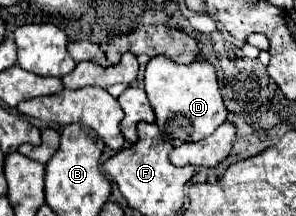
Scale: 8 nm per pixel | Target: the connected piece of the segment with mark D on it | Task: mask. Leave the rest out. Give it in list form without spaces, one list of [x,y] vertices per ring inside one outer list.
[[[156,55],[146,65],[144,85],[148,101],[156,113],[156,125],[164,139],[168,139],[174,147],[188,141],[200,141],[212,135],[226,121],[228,111],[220,95],[216,71],[208,61],[196,59],[188,65],[180,65],[166,55]]]

